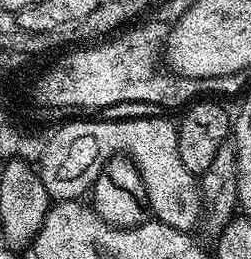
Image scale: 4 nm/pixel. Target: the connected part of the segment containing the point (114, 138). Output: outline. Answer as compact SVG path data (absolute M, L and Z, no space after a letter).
M119 119L116 123L67 123L55 136L47 139L47 147L37 170L45 181L45 189L50 193L52 200L66 201L79 199L90 192L95 184L97 173L115 155L120 153L135 160L137 169L145 181L147 206L150 214L158 222L169 225L178 231L190 232L191 226L201 219L201 200L199 185L196 176L189 169L185 169L184 162L178 152L179 133L176 124L167 119Z

